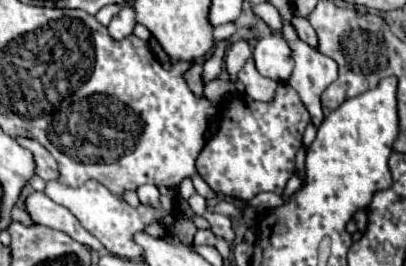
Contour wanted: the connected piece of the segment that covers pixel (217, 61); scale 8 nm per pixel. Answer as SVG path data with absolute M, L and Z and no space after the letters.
M222 41L222 43L218 45L216 55L214 55L210 61L206 61L206 65L204 65L204 75L202 75L204 83L208 83L208 81L212 81L212 79L216 79L216 77L220 75L222 65L224 65L224 49L226 49L226 41Z

